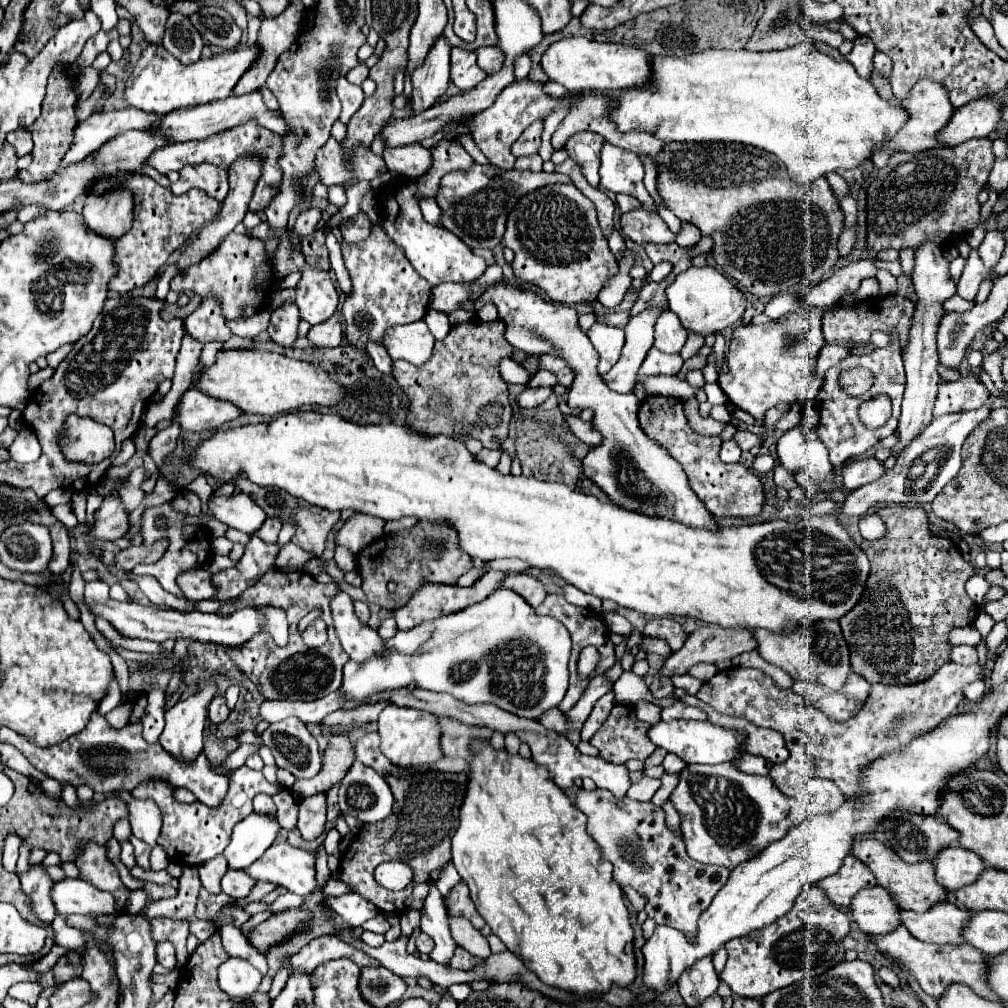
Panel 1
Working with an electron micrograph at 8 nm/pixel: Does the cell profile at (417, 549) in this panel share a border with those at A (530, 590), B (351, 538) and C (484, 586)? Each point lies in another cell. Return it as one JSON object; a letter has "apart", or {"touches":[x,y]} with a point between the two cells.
{"A":"apart","B":{"touches":[366,545]},"C":{"touches":[420,587]}}

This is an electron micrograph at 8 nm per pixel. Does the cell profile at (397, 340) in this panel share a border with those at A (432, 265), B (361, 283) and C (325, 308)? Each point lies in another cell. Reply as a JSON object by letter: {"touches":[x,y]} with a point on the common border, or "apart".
{"A":"apart","B":{"touches":[399,324]},"C":"apart"}

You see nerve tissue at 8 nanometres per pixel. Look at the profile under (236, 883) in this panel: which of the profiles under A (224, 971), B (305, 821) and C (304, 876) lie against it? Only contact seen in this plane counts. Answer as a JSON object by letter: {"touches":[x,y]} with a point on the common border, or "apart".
{"A":"apart","B":"apart","C":{"touches":[250,875]}}

